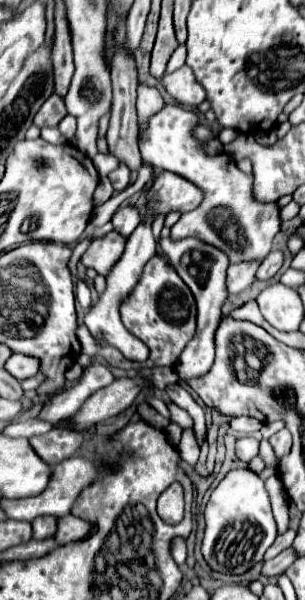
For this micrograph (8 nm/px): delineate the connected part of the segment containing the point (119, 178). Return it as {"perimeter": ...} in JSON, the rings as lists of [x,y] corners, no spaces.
{"perimeter":[[[119,165],[117,169],[113,169],[109,173],[109,181],[117,191],[123,191],[129,185],[129,177],[131,177],[131,173],[129,173],[129,169],[125,165]]]}

